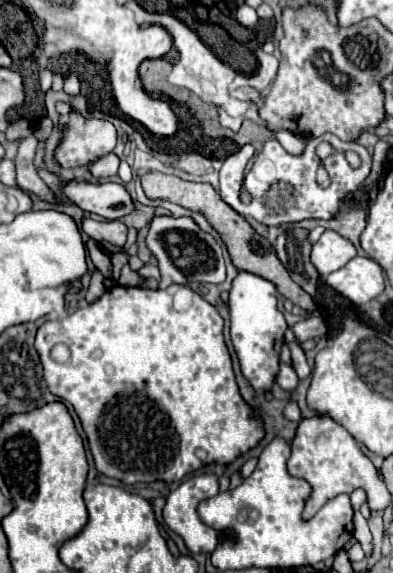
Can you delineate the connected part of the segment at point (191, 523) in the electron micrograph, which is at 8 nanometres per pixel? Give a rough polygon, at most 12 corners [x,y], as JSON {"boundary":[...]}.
{"boundary":[[193,475],[169,493],[163,517],[191,553],[213,553],[221,533],[199,515],[217,475]]}

